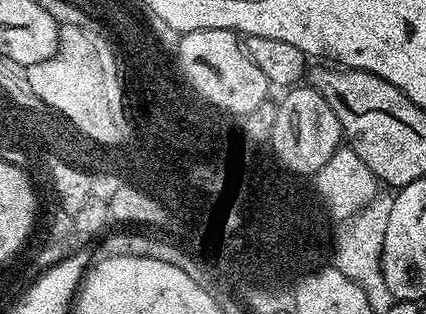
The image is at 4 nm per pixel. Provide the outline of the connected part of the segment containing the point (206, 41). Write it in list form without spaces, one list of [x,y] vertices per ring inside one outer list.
[[[223,29],[186,31],[178,39],[181,40],[177,43],[175,58],[179,69],[185,70],[197,90],[212,100],[218,112],[244,117],[270,98],[271,85],[267,77],[263,77],[259,65],[249,60],[242,40],[234,32]]]

